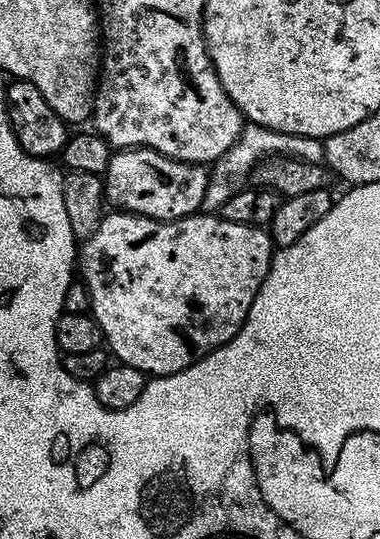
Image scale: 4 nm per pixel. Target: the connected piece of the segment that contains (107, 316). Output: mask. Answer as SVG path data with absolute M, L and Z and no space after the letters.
M130 213L115 214L119 215L113 216L111 223L115 226L116 233L123 240L118 243L111 236L111 231L107 228L107 225L100 226L98 232L82 244L83 270L81 271L81 279L83 283L91 279L90 285L86 287L95 287L95 305L89 307L89 311L93 316L95 325L101 332L102 338L104 340L107 338L112 353L119 358L118 362L124 367L137 369L148 377L166 377L189 369L194 363L199 363L207 355L210 355L212 351L217 351L226 343L233 342L237 337L237 333L247 323L249 313L253 309L253 301L258 297L264 281L271 274L271 264L273 262L272 236L266 230L258 227L237 225L222 217L214 219L213 216L207 215L208 213L191 215L187 219L176 219L173 223L159 223L156 219L144 219Z

